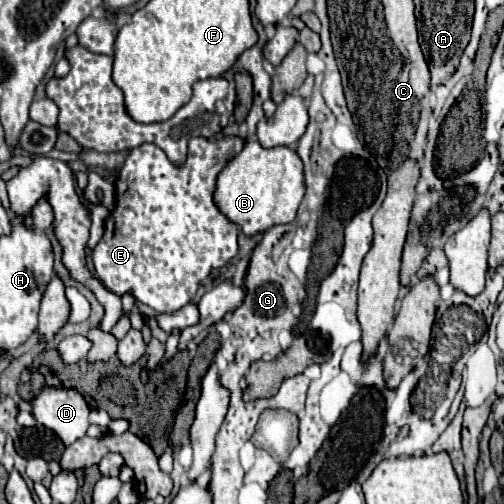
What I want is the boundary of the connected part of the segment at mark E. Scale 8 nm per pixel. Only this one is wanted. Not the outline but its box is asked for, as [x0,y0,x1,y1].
[93,136,245,312]

